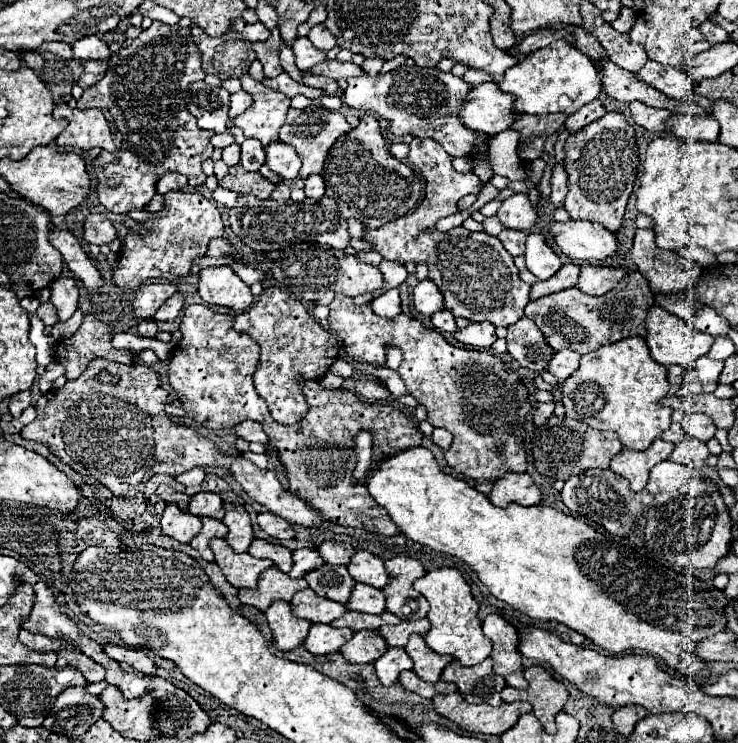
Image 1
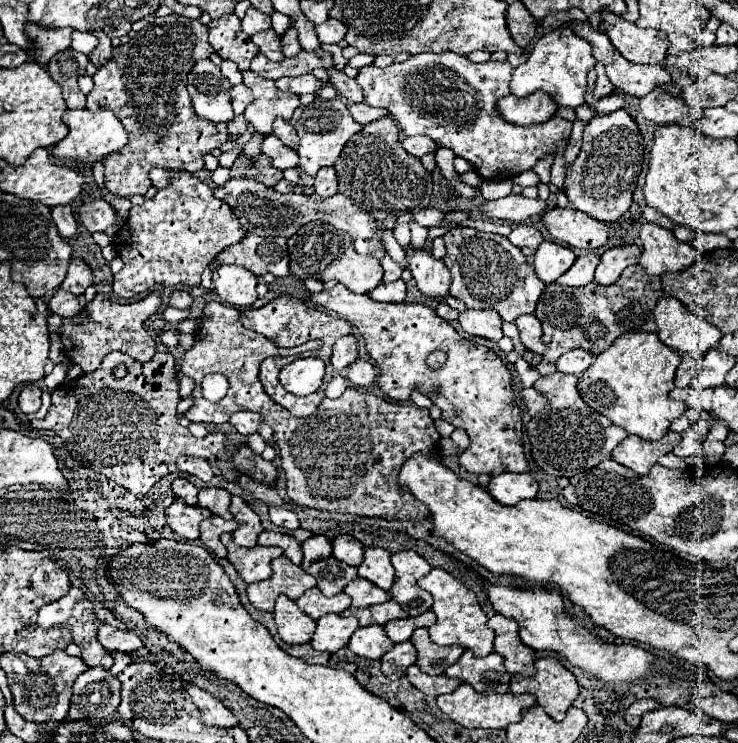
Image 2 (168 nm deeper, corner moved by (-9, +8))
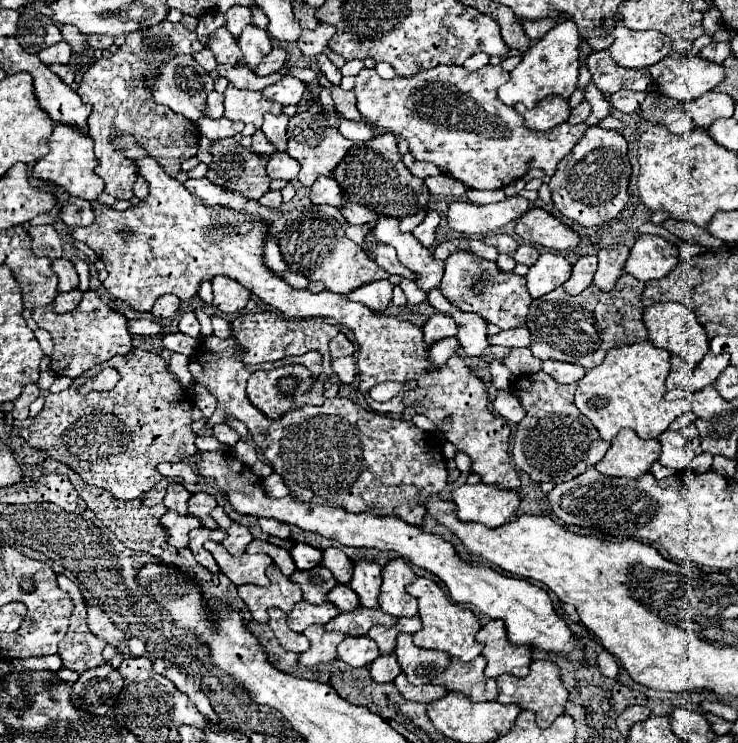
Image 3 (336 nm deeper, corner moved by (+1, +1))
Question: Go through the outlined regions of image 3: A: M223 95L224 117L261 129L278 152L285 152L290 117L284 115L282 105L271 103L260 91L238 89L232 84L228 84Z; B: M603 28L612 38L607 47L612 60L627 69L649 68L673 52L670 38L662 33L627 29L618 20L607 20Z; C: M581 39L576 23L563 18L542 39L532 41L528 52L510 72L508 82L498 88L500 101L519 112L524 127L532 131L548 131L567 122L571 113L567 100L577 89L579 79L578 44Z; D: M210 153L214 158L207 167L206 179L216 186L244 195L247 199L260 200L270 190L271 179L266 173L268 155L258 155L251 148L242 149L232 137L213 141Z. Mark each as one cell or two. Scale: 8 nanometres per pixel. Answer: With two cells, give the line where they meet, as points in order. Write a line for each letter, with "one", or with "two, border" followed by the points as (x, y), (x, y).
A: two, border (282, 113), (267, 113), (262, 118), (261, 128)
B: one
C: two, border (566, 100), (552, 93), (529, 108), (522, 103), (513, 106)
D: one

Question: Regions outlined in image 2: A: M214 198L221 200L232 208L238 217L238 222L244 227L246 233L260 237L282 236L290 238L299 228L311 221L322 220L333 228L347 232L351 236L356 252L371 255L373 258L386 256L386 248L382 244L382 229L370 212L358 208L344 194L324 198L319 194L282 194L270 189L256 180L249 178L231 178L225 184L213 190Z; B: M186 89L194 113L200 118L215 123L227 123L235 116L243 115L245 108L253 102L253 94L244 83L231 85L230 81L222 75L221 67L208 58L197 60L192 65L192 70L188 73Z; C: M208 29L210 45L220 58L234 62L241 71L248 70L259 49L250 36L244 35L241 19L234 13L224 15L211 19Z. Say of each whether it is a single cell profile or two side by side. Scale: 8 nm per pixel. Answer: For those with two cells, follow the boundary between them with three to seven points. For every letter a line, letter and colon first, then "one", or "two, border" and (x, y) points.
A: one
B: two, border (231, 85), (227, 90), (227, 94), (231, 109), (235, 115)
C: one

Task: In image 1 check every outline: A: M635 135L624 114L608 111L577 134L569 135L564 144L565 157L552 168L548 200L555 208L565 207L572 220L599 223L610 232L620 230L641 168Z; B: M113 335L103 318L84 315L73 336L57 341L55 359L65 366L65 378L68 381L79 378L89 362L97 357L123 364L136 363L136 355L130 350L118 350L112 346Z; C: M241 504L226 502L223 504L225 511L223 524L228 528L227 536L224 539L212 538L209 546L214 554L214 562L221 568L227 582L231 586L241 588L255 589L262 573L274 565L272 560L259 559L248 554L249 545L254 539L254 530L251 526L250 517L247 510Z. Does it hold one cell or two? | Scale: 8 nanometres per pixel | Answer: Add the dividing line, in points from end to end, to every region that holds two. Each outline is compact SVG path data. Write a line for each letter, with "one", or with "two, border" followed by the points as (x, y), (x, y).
A: two, border (562, 162), (564, 172), (567, 175), (567, 191), (563, 203), (564, 206)
B: one
C: two, border (224, 538), (235, 551), (247, 552)

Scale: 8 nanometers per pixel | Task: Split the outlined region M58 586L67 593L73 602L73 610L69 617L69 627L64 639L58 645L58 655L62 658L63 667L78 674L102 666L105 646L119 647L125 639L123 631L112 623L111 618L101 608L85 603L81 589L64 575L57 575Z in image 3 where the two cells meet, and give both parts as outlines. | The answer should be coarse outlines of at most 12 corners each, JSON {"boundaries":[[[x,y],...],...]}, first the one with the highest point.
{"boundaries":[[[64,575],[73,602],[58,645],[63,667],[78,674],[102,666],[107,643],[89,631],[81,589]],[[87,604],[89,631],[111,647],[125,639],[101,608]]]}

